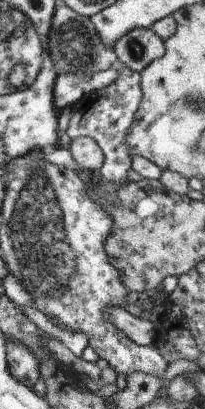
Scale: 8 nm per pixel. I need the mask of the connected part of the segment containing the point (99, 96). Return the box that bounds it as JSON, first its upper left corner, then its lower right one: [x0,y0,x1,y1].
[65,66,140,186]

